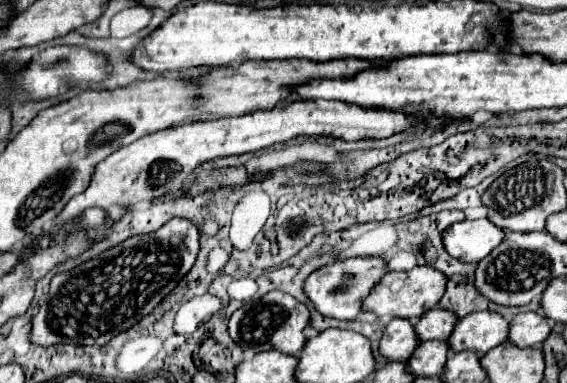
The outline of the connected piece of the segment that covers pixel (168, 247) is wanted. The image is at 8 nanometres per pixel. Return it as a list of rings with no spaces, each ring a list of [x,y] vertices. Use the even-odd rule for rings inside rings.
[[[170,219],[156,233],[128,237],[100,257],[92,257],[70,271],[58,273],[50,281],[48,301],[32,317],[30,343],[50,345],[106,345],[114,335],[128,331],[142,317],[176,289],[180,279],[192,269],[196,255],[188,241],[190,221]]]

